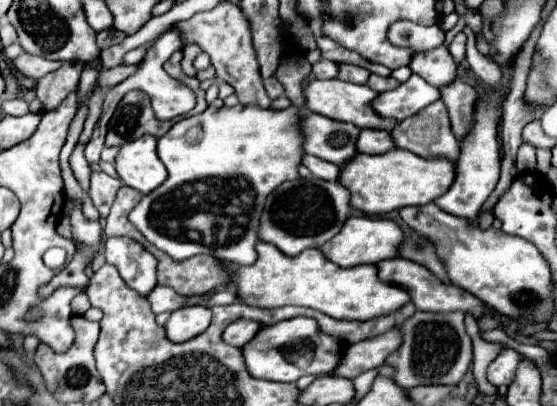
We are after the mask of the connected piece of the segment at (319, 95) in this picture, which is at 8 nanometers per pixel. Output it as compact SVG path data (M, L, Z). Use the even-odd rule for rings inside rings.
M320 60L318 64L312 66L312 74L316 78L334 78L334 80L312 80L306 88L306 106L308 110L312 112L318 112L322 116L328 116L332 120L340 120L340 122L352 122L354 126L358 128L374 128L374 130L392 130L398 122L396 120L390 120L390 118L380 118L374 108L370 108L372 100L378 96L378 92L388 92L388 90L394 90L398 88L398 80L394 80L392 76L388 78L382 78L382 76L376 76L372 74L370 80L368 80L368 74L364 68L360 66L352 66L352 64L342 64L340 66L340 74L338 74L338 64L334 62L328 62L328 60ZM342 78L342 80L338 80ZM368 80L368 86L358 86L358 84L366 84ZM376 90L376 92L374 92Z

